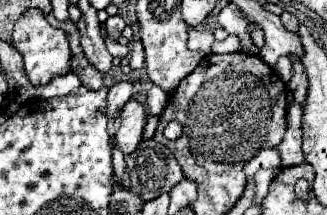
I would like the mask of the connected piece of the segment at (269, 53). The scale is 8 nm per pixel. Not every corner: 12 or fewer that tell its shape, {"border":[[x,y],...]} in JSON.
{"border":[[277,16],[265,20],[267,42],[259,50],[271,68],[279,56],[303,54],[299,38]]}

